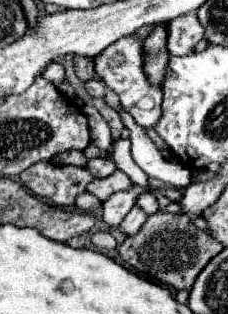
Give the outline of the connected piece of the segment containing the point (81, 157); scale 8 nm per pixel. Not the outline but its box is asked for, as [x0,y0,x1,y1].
[52,151,88,167]

